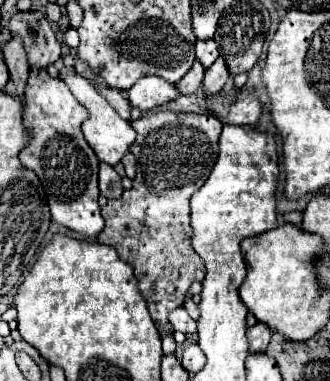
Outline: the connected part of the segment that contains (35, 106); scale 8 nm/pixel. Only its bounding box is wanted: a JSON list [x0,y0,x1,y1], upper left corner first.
[19,69,103,237]

